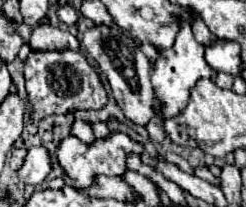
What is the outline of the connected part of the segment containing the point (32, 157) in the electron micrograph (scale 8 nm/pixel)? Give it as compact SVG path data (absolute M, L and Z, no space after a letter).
M32 147L28 149L28 155L24 157L24 163L22 167L16 171L18 179L24 181L24 183L30 183L30 185L38 185L40 181L46 179L46 175L50 173L52 169L52 159L46 151L46 147Z

